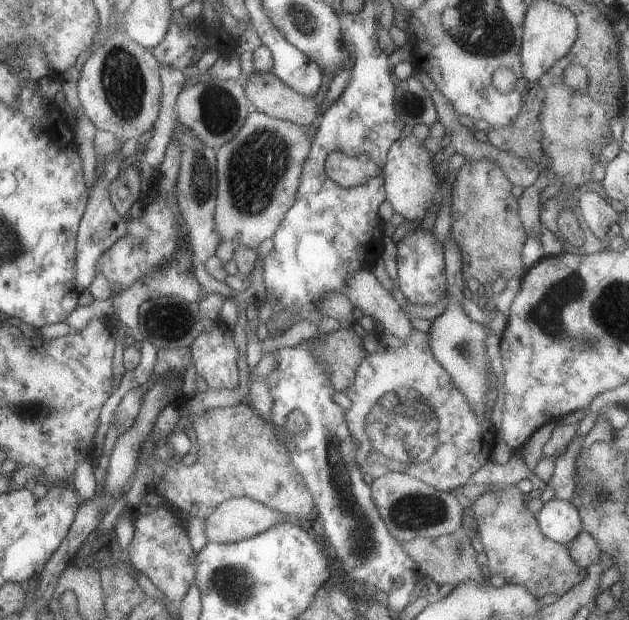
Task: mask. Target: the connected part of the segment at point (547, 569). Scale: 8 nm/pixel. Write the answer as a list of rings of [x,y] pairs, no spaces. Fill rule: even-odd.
[[[489,485],[471,503],[477,525],[477,537],[487,557],[488,575],[500,573],[506,584],[524,586],[537,598],[551,593],[566,593],[575,583],[582,581],[586,570],[574,563],[564,544],[548,539],[539,528],[536,518],[526,506],[524,495],[516,485]]]

